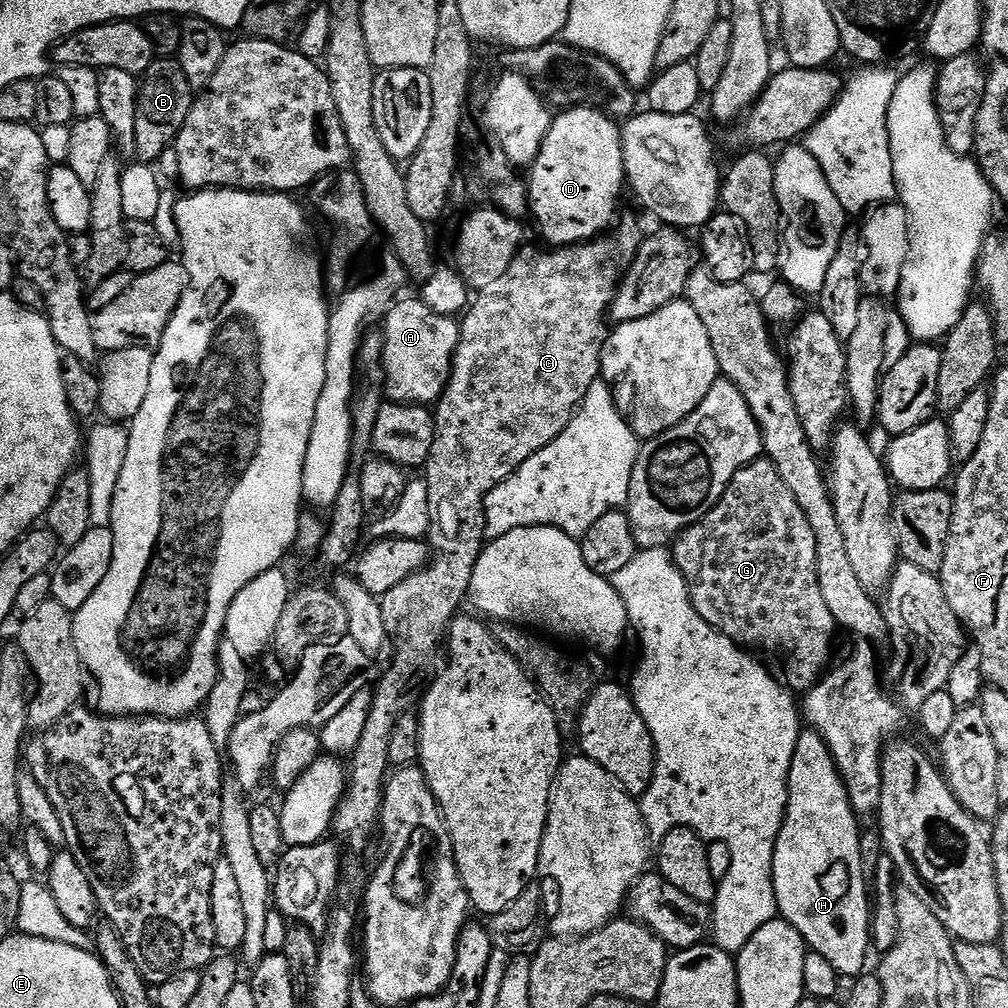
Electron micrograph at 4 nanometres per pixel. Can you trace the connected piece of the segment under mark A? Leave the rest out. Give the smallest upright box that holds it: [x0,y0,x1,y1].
[383,299,460,406]

